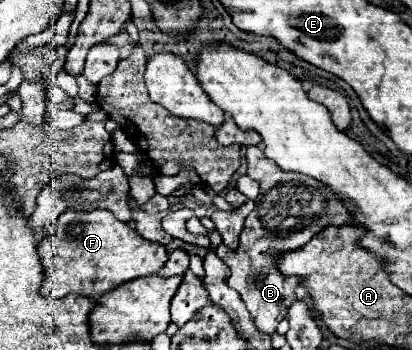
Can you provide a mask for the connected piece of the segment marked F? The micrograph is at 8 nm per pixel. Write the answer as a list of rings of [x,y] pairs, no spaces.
[[[67,209],[53,227],[45,229],[45,237],[39,243],[39,259],[45,271],[41,287],[45,297],[61,299],[77,293],[99,299],[121,283],[157,273],[167,261],[167,249],[161,247],[161,243],[143,239],[127,223],[115,219],[109,209]]]

